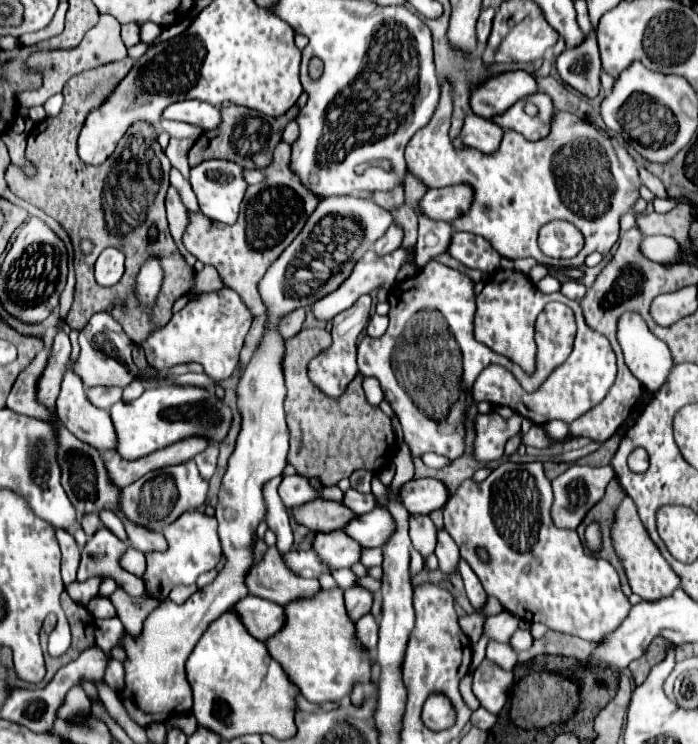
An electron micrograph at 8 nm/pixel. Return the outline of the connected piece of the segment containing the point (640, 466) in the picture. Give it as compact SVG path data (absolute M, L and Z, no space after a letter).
M636 448L632 454L630 454L630 458L628 458L628 466L632 468L632 470L646 470L648 468L648 454L642 450L642 448Z

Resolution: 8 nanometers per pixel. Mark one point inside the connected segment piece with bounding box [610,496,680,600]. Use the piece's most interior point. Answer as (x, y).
(649, 576)

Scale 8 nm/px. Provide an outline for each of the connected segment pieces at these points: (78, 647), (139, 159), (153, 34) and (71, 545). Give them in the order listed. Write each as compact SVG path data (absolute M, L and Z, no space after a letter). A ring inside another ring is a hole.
M62 592L62 610L64 610L64 614L66 614L70 626L72 626L72 646L60 658L44 656L46 658L46 678L44 678L44 682L48 682L60 666L76 660L82 650L94 646L94 618L92 618L92 614L84 606L76 604L68 596L68 592Z
M124 58L120 62L110 62L72 76L62 90L64 106L60 114L36 124L36 128L28 134L26 158L36 164L38 176L26 180L16 166L10 166L6 170L6 182L18 198L56 218L72 240L72 246L78 256L74 256L76 292L72 308L66 316L66 324L70 328L82 330L96 312L110 310L110 302L114 298L128 298L128 290L134 286L140 268L152 256L152 252L156 252L156 258L160 260L160 266L164 270L164 280L152 316L136 306L128 306L126 314L120 310L112 310L112 318L122 320L120 326L124 328L132 344L140 346L150 334L150 322L154 326L164 326L172 318L172 304L192 288L194 274L184 262L184 258L178 254L172 236L168 234L164 198L168 190L170 160L156 142L156 128L144 122L132 126L128 134L120 140L112 158L108 158L108 162L100 166L84 164L77 154L77 139L84 124L84 112L96 108L108 96L110 86L106 84L106 80L120 80L124 78L124 74L128 74L130 68L132 60ZM150 226L158 228L158 240L154 244L146 242ZM82 238L94 242L94 250L90 256L82 256L78 250ZM104 248L118 248L126 256L126 272L122 280L110 288L98 286L94 280L94 262Z
M146 22L146 24L140 28L140 42L152 44L152 42L160 36L160 32L162 32L160 26L156 26L156 24L152 24L152 22Z
M56 530L56 538L62 550L62 580L70 584L76 580L76 570L80 564L80 548L68 530Z

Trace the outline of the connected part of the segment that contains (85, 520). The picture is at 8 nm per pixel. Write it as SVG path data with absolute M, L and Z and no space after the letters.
M86 514L86 516L82 516L80 526L84 528L86 536L92 536L102 526L102 522L100 522L100 516L98 514Z

